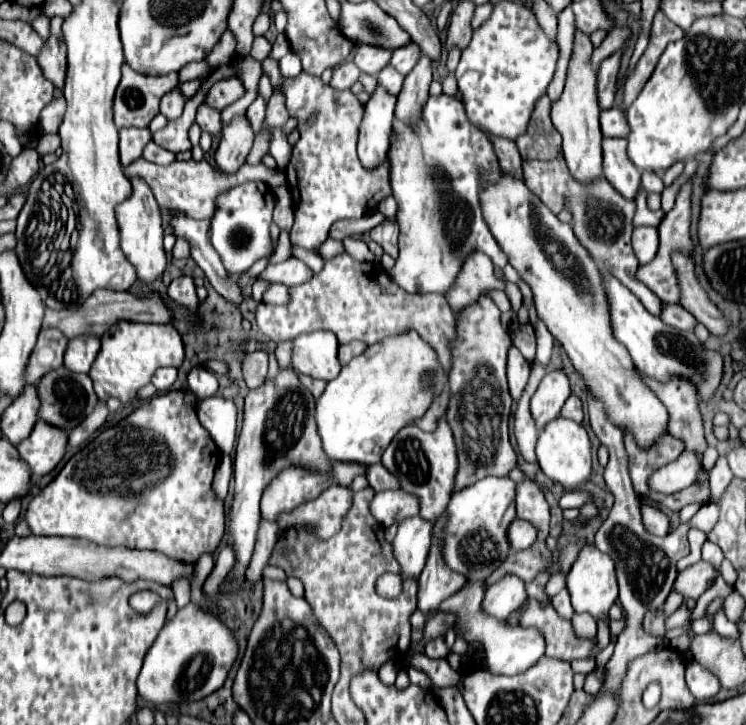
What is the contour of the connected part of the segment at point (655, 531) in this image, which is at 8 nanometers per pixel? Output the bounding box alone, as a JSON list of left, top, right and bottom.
[641,503,669,537]

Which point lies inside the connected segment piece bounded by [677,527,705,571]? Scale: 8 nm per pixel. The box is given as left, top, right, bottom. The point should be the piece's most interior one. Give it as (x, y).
(696, 538)

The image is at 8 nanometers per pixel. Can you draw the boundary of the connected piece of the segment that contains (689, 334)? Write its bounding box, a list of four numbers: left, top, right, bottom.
[601,267,723,403]

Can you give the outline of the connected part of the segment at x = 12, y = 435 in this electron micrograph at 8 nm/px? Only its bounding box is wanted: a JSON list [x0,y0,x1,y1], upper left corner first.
[1,385,39,445]

